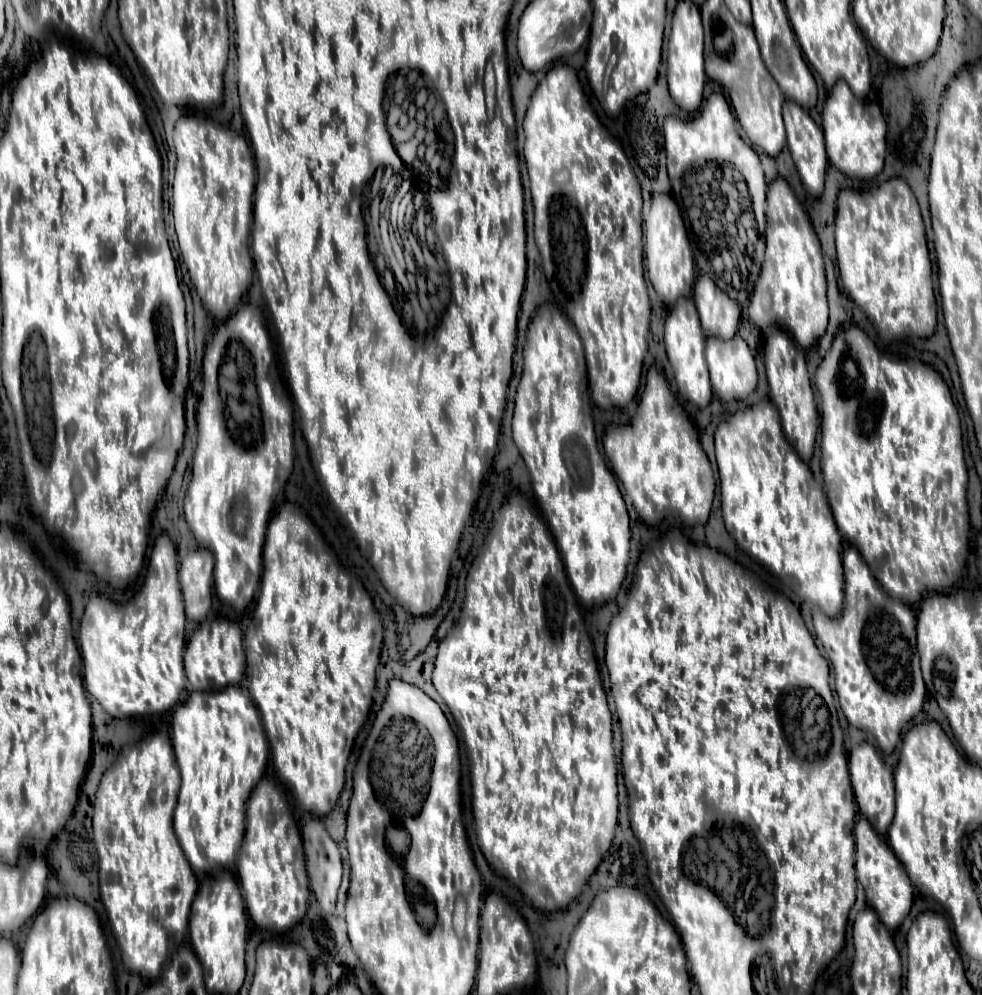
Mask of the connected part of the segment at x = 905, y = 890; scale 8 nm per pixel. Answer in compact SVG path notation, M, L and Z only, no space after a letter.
M862 816L858 818L854 828L854 840L856 840L856 878L866 892L868 906L876 910L876 914L880 916L880 920L884 920L884 926L888 930L896 930L910 912L914 900L912 882L904 872L902 864L896 860L894 852L888 848L886 840L880 838L872 824Z

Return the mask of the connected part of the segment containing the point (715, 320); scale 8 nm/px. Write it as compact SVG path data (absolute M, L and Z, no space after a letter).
M708 276L696 278L692 300L696 304L704 334L732 340L742 320L740 306L730 300Z

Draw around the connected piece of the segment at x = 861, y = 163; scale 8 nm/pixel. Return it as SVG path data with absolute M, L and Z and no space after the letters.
M838 80L828 96L822 112L822 130L830 166L838 168L844 176L868 180L882 172L886 154L886 120L878 106L864 106L856 102L844 80Z

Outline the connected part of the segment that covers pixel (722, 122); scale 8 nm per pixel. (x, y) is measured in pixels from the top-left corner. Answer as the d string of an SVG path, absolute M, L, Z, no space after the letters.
M716 92L708 98L708 102L702 108L702 114L692 120L692 122L682 122L676 116L668 116L664 120L664 148L666 148L666 156L668 156L668 176L670 176L670 184L672 184L672 192L678 196L678 184L686 172L688 166L696 164L696 162L706 162L712 160L716 164L730 164L734 170L738 170L748 186L748 194L752 198L752 206L754 206L754 214L758 224L764 224L764 212L766 212L766 180L764 180L764 172L760 166L760 158L758 154L752 150L752 146L748 146L736 132L736 116L730 108L730 104L726 102L726 98Z

